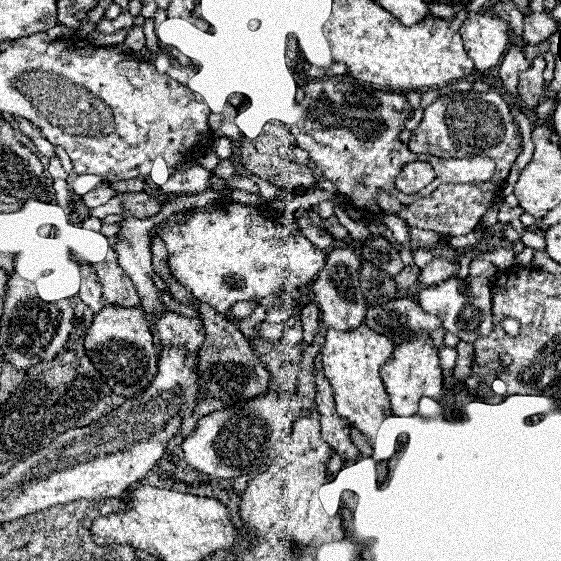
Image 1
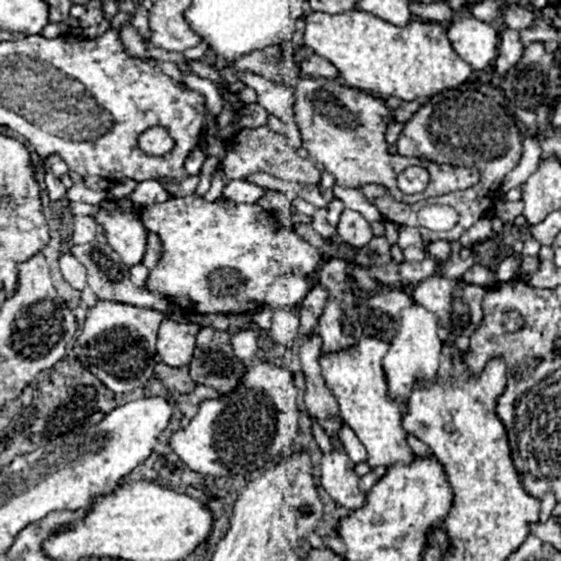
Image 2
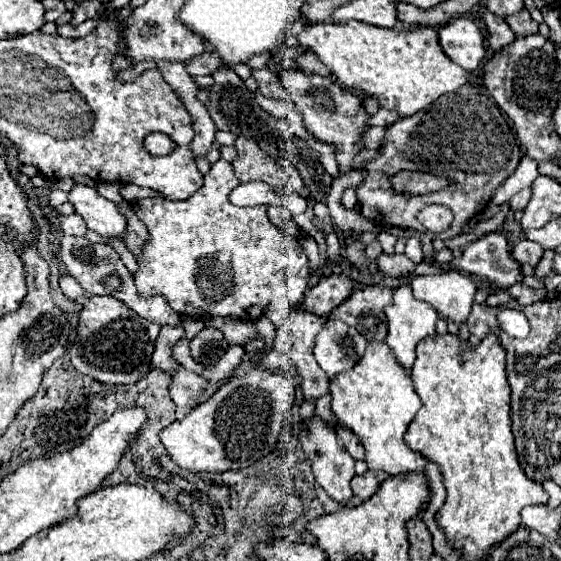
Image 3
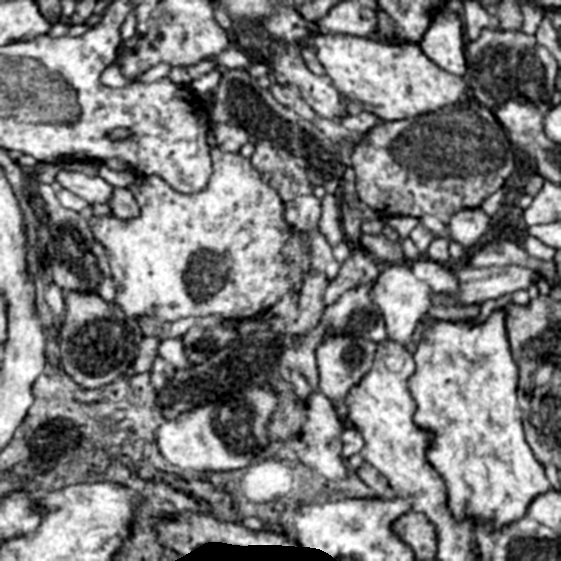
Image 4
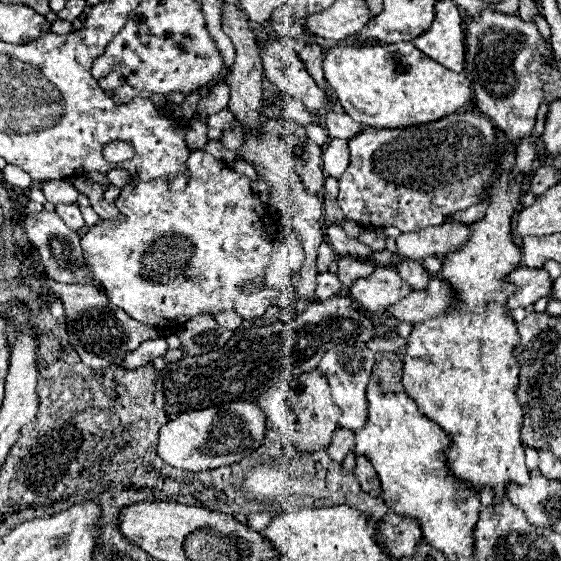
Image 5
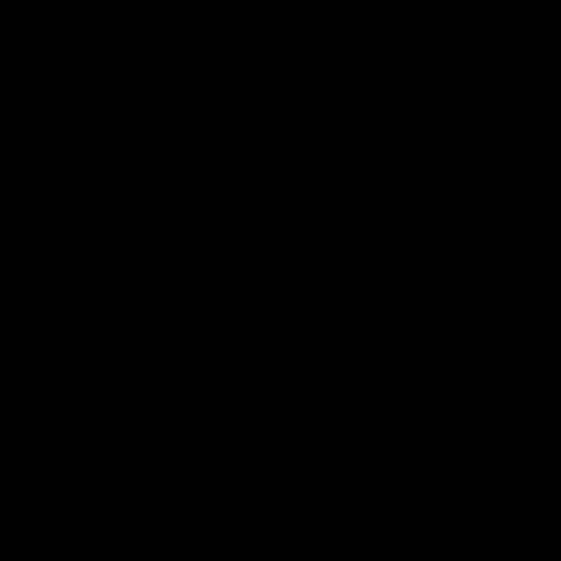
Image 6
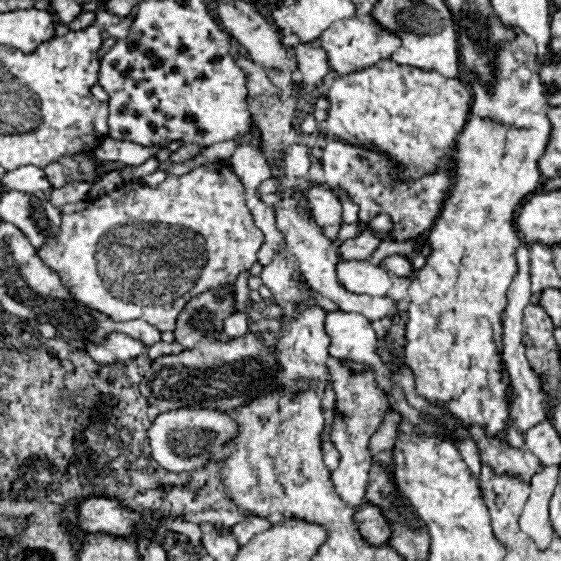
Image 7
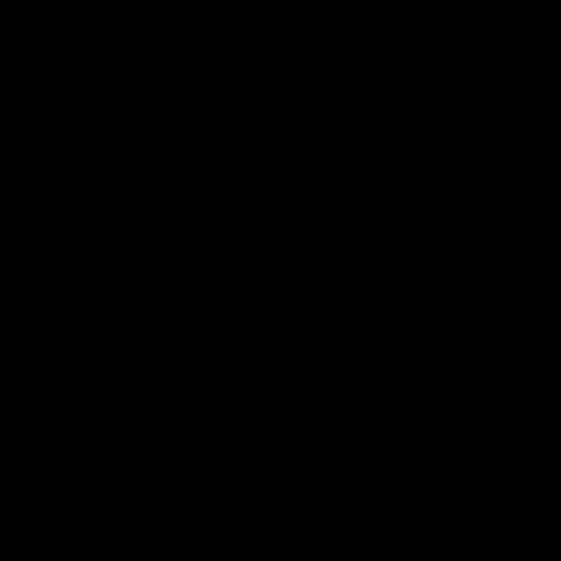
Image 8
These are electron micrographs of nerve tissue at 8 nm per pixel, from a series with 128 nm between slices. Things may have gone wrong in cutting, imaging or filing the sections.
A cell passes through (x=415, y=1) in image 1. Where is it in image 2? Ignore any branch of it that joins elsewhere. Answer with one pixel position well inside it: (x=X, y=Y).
(x=392, y=5)

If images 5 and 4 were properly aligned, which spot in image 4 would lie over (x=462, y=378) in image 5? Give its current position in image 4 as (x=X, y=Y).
(x=466, y=372)

